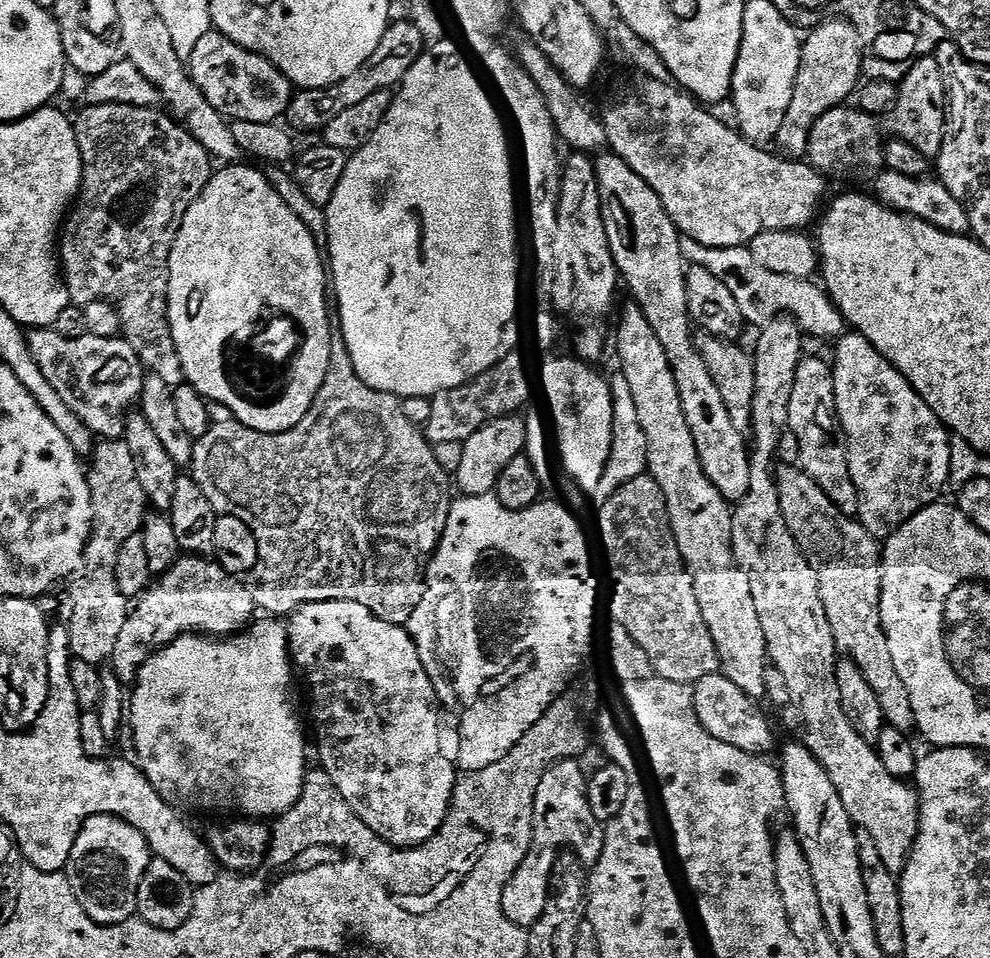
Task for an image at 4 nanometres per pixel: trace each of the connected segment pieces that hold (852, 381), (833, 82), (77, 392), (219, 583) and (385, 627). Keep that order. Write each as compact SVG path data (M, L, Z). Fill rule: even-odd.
M845 331L835 344L836 364L834 360L830 368L830 379L836 394L838 424L848 450L850 478L859 500L858 519L876 541L884 542L906 521L914 518L914 514L943 497L940 495L944 487L949 487L952 479L953 437L934 414L934 410L930 410L928 403L914 390L914 386L910 386L907 378L861 332Z
M842 18L835 19L817 23L803 39L798 78L794 86L794 98L790 98L790 110L786 110L786 118L776 135L777 141L800 140L800 142L807 142L811 131L814 130L815 123L831 108L841 107L847 101L844 99L855 90L860 76L862 80L864 56L860 46L860 36L851 23Z
M52 328L31 329L26 338L42 376L93 435L110 440L120 437L126 430L121 416L138 396L137 383L131 382L132 366L126 358L126 342L116 336L106 338L87 332L70 338L56 331Z
M181 555L151 587L141 592L134 604L136 609L133 607L127 613L122 634L110 659L111 670L123 685L131 685L140 667L152 654L174 642L176 637L200 633L212 638L227 638L239 633L245 627L244 621L254 613L247 595L242 594L242 588L240 592L236 585L237 577L229 576L211 559L204 559L208 558Z
M331 600L330 602L318 602L317 604L304 604L301 608L296 609L295 612L291 613L286 620L286 629L288 632L288 654L292 664L294 665L295 671L304 679L304 688L308 691L308 720L307 723L310 725L310 736L316 739L316 752L314 748L314 756L320 759L320 764L324 767L323 775L326 777L329 784L331 784L332 789L336 791L336 795L343 800L344 804L350 808L350 810L360 819L361 822L367 826L367 828L375 834L375 836L380 837L381 840L386 844L391 844L397 849L403 850L406 848L417 848L418 845L424 844L433 836L436 831L440 829L441 822L445 818L445 814L448 812L448 806L451 803L452 791L456 785L458 779L458 768L450 757L444 753L444 748L440 745L440 722L438 716L440 714L439 710L435 708L434 705L428 701L428 696L424 693L424 688L420 685L420 675L422 675L422 669L420 667L421 656L416 650L416 641L411 635L408 636L403 631L405 630L401 625L398 624L387 624L382 622L378 617L372 615L370 610L366 610L366 606L358 606L358 602L346 602L345 600Z

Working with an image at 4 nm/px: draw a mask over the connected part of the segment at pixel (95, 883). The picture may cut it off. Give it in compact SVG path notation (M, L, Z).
M116 816L90 817L80 827L74 850L70 850L68 859L74 894L90 892L90 896L80 904L82 910L90 908L96 902L98 908L94 910L94 918L100 918L102 914L126 918L126 912L135 917L136 892L128 886L138 886L138 882L142 882L142 874L148 869L148 864L153 858L154 853L149 848L146 838L125 820Z

